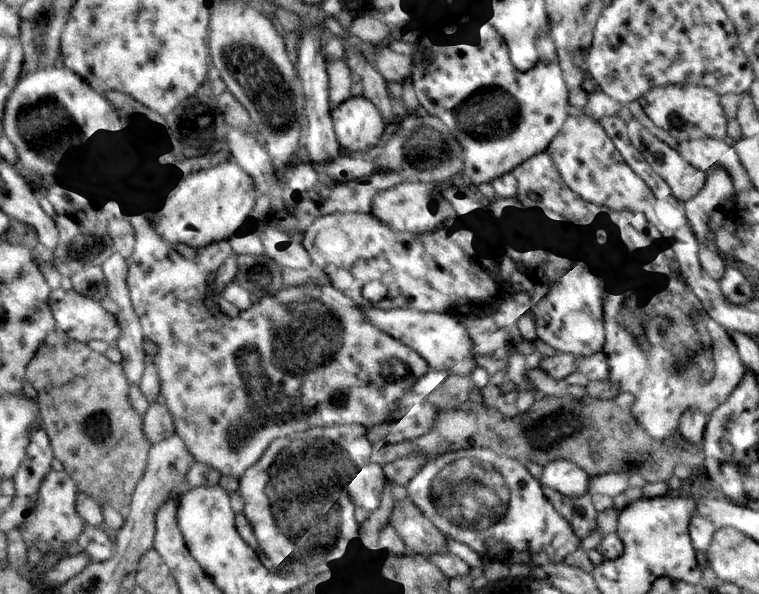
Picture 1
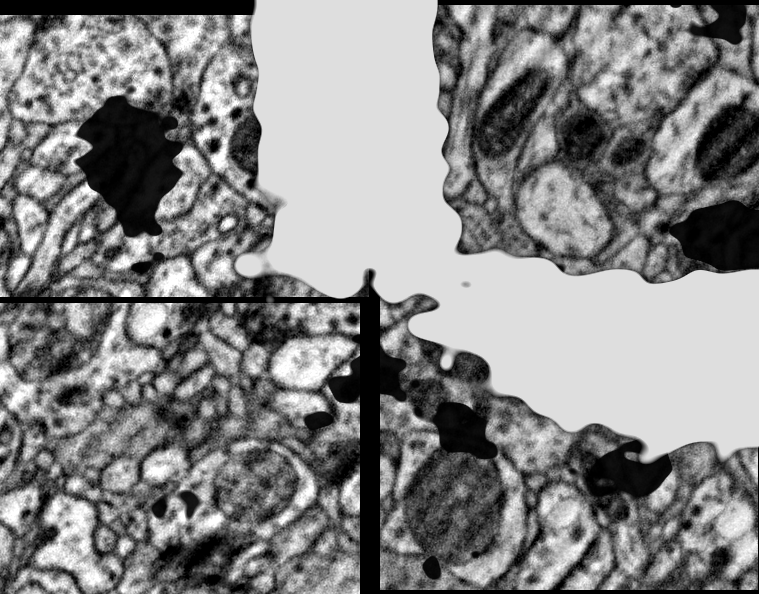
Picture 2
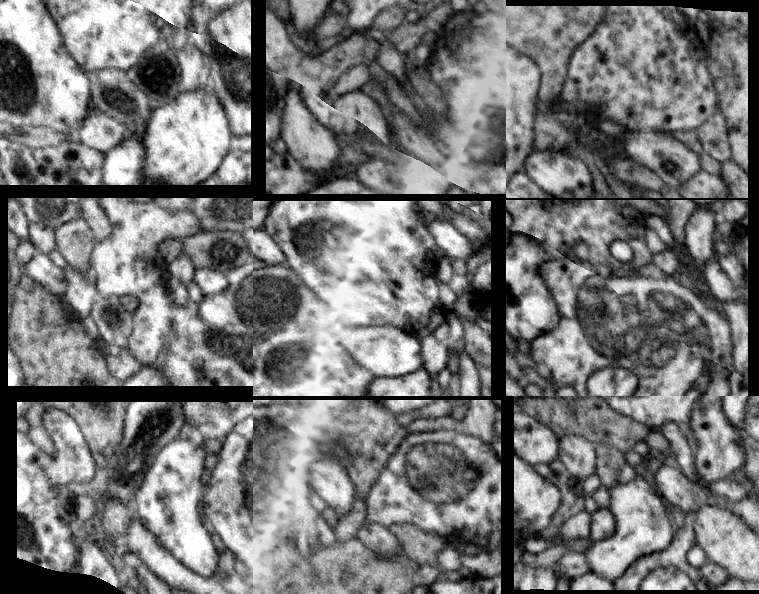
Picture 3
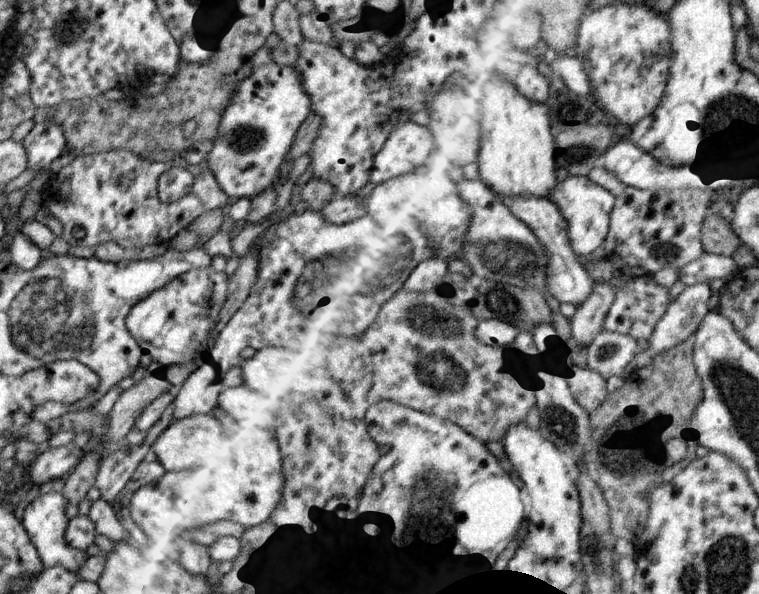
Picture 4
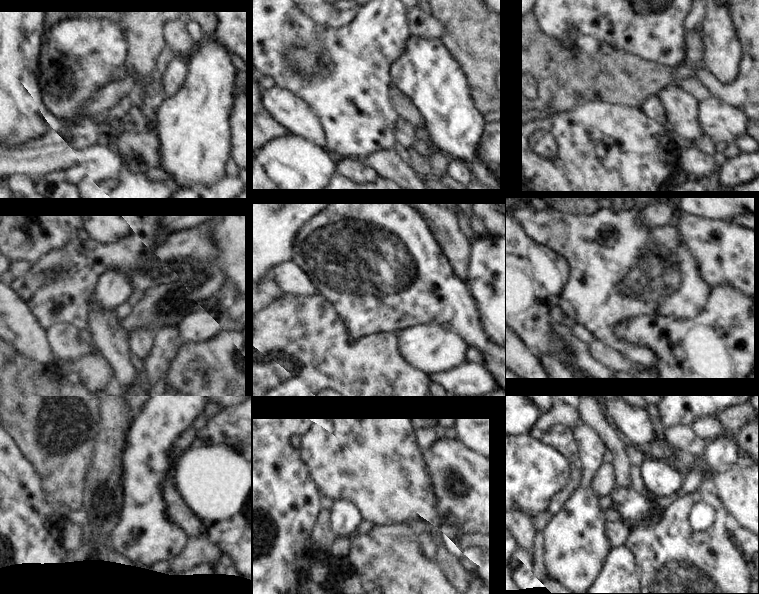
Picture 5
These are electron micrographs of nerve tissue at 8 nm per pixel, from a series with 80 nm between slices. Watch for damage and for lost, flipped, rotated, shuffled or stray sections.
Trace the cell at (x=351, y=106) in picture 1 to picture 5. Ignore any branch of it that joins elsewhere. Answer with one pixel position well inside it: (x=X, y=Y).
(x=284, y=106)

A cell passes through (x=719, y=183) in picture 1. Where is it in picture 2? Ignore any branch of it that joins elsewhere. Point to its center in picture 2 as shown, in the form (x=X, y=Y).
(x=31, y=216)

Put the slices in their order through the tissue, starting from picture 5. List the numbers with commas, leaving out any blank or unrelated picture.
5, 4, 3, 2, 1

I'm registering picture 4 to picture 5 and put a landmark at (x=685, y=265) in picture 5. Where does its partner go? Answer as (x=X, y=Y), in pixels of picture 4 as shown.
(x=13, y=317)

